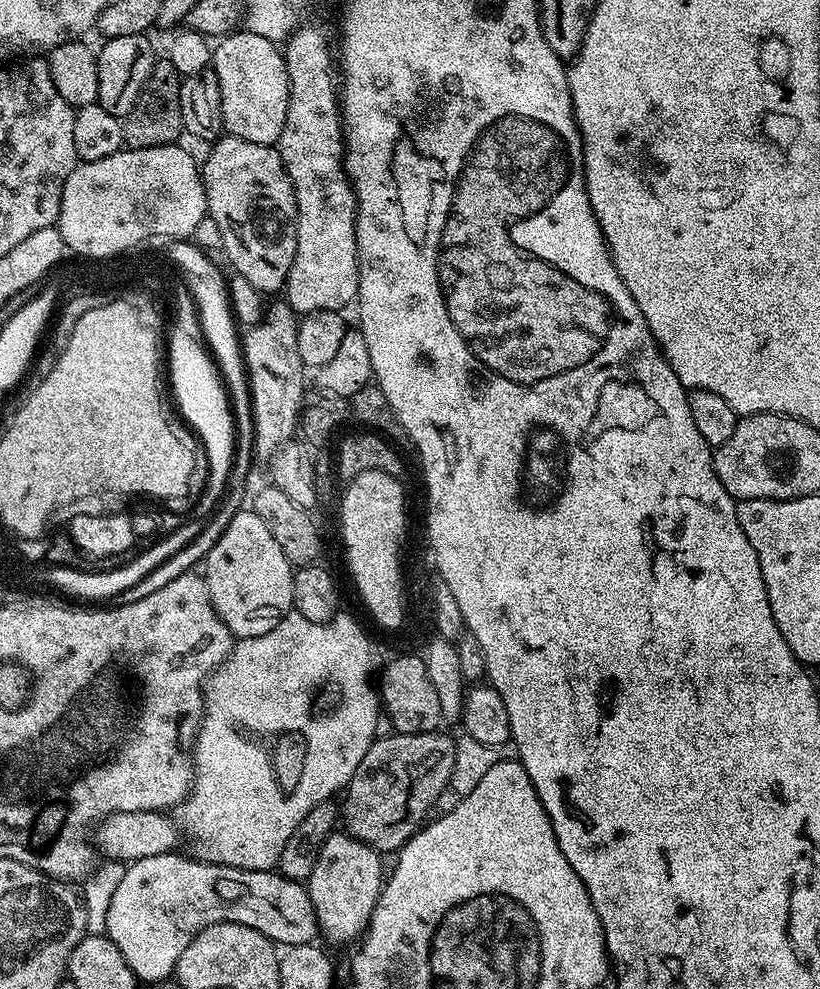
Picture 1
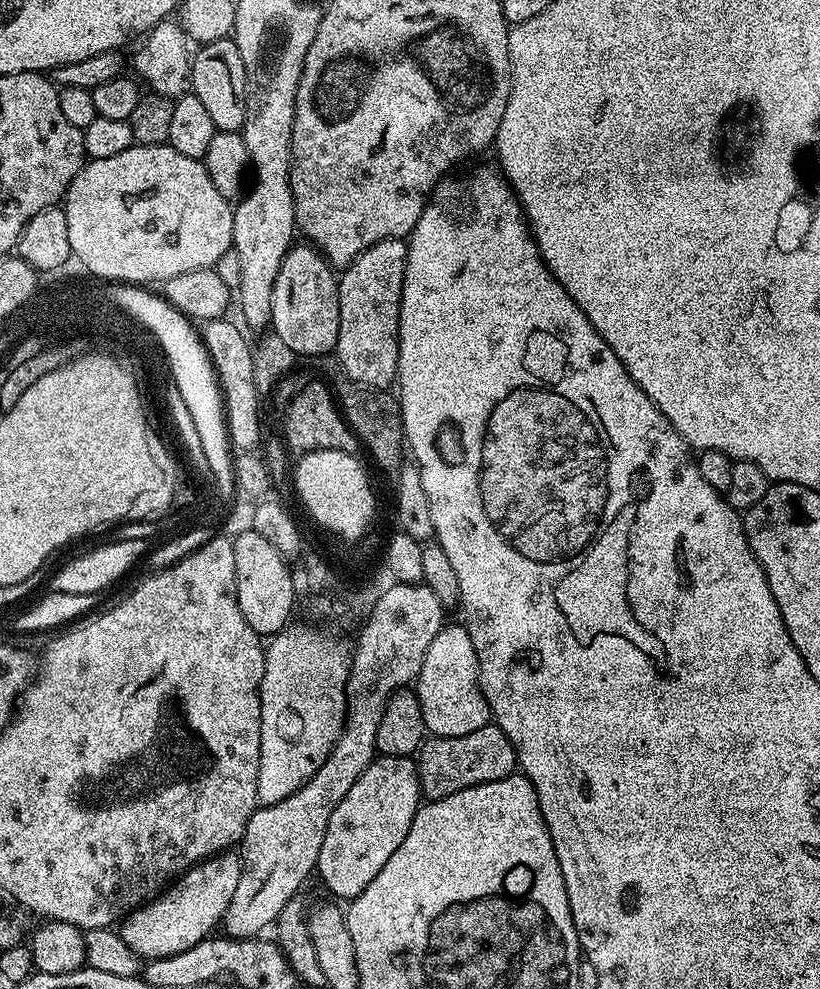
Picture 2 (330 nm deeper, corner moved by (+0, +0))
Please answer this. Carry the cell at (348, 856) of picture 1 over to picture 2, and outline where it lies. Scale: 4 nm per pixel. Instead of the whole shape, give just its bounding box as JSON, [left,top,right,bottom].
[316,756,422,902]

